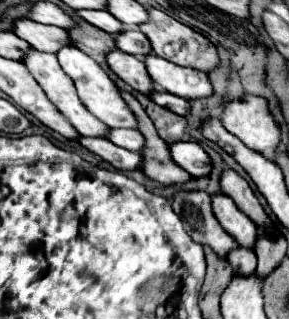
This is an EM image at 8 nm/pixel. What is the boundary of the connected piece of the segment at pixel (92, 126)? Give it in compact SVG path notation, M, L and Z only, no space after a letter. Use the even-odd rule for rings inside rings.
M30 50L22 62L28 66L28 70L34 74L36 82L42 86L42 90L48 94L48 98L56 104L56 108L66 114L66 118L72 122L72 126L82 134L82 136L92 136L92 138L106 138L106 130L110 130L106 124L98 122L98 118L94 118L94 114L90 114L90 110L86 110L86 106L82 106L78 92L74 92L74 82L70 82L70 78L66 76L66 72L58 66L58 58L56 54L46 54L46 52L38 52L38 50Z

